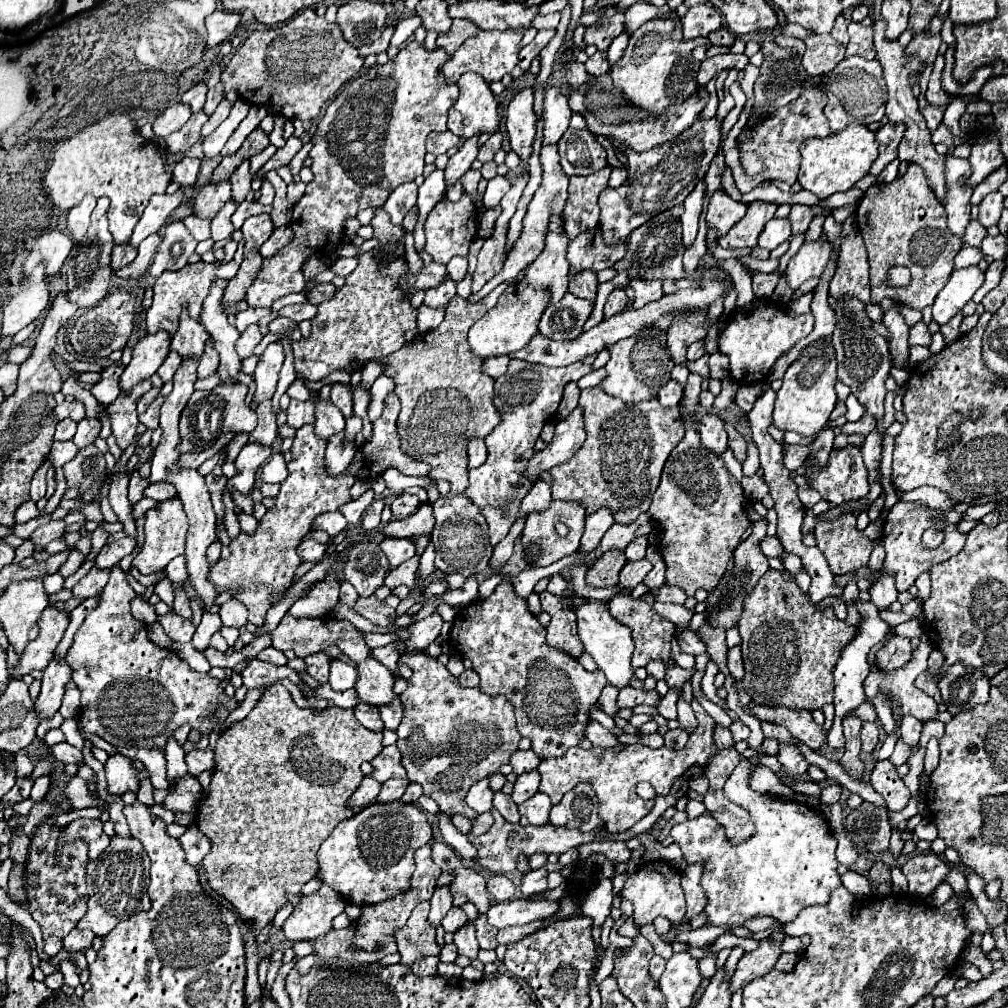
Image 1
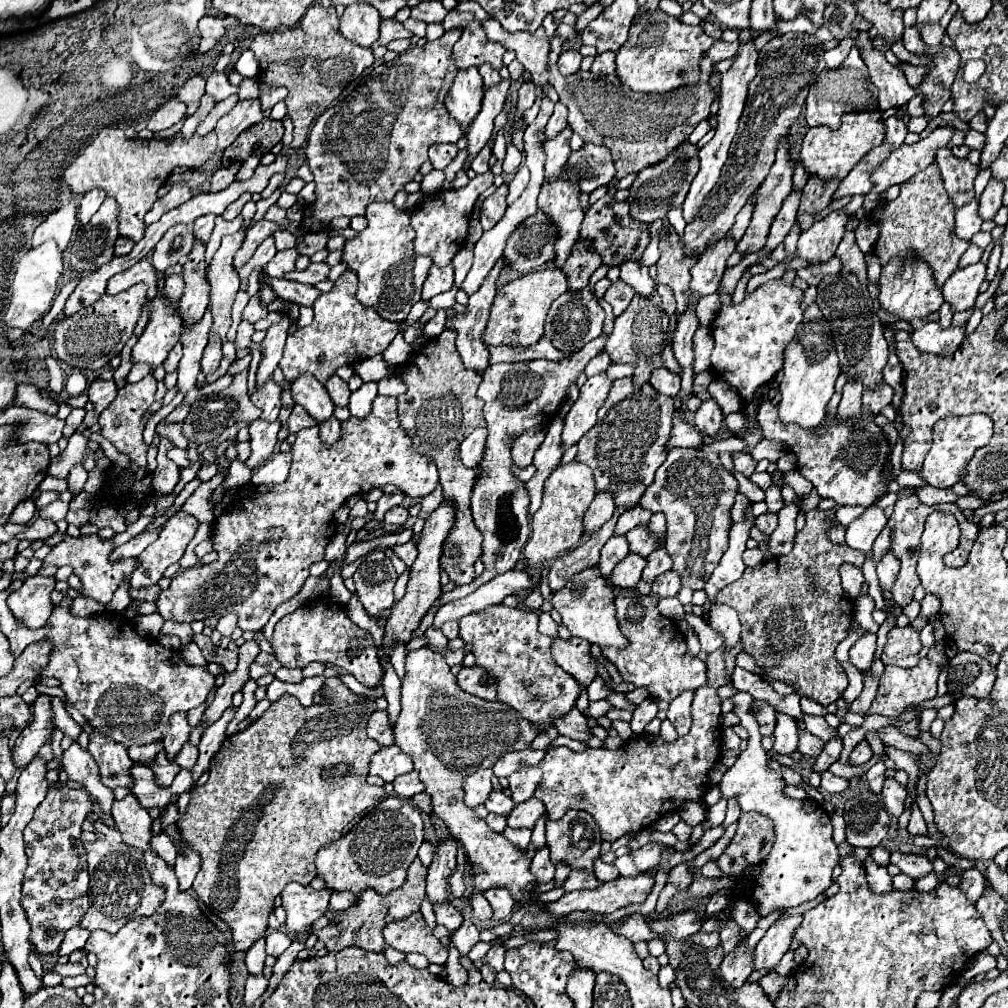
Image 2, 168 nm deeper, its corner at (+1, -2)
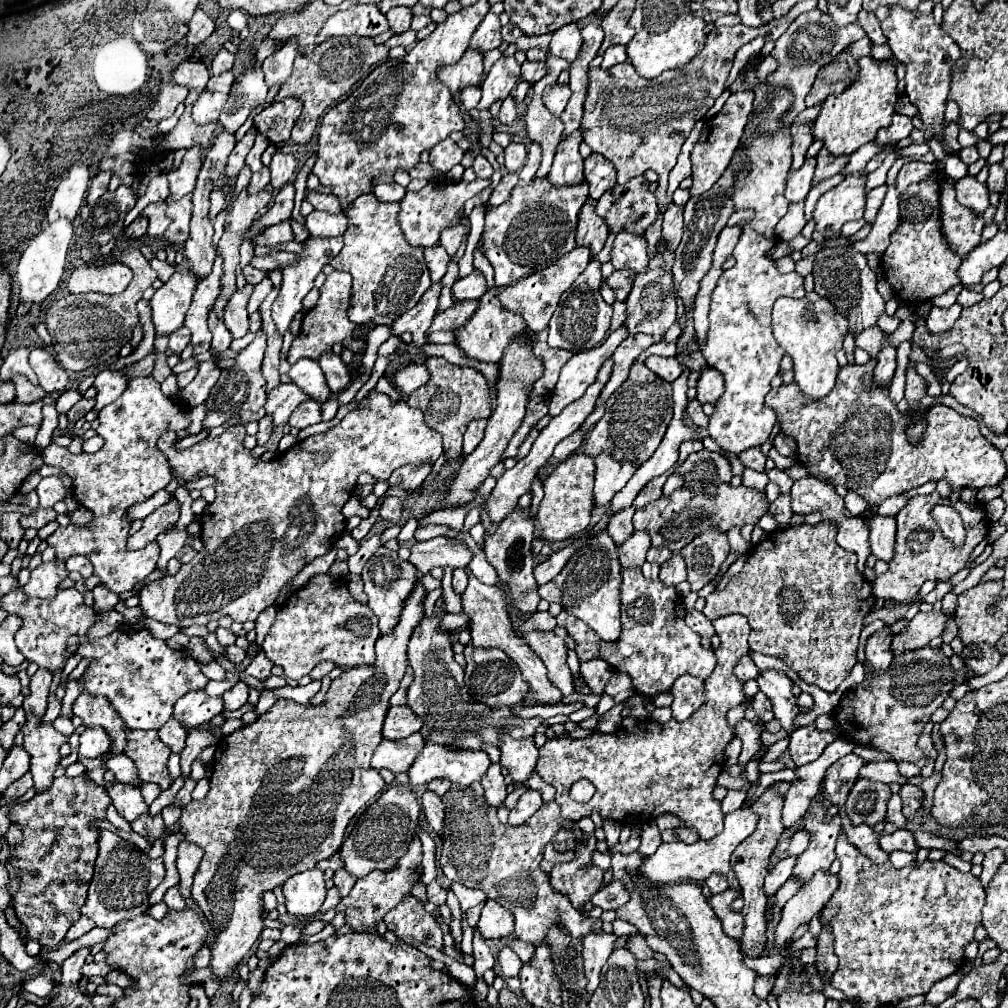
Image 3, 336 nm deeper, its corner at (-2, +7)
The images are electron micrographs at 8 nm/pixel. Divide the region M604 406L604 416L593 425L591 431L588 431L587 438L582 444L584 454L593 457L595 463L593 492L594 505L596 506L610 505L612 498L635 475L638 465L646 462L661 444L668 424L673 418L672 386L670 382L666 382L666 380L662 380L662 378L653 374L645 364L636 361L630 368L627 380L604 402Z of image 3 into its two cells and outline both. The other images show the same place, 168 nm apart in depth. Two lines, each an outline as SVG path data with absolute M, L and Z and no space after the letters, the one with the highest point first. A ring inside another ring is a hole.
M636 361L627 380L604 402L604 406L604 416L588 431L582 444L584 454L595 457L612 453L618 460L634 460L640 465L657 450L673 418L672 386L653 374L645 364Z
M612 453L593 457L595 463L594 505L610 505L623 486L635 475L638 464L634 460L618 460Z

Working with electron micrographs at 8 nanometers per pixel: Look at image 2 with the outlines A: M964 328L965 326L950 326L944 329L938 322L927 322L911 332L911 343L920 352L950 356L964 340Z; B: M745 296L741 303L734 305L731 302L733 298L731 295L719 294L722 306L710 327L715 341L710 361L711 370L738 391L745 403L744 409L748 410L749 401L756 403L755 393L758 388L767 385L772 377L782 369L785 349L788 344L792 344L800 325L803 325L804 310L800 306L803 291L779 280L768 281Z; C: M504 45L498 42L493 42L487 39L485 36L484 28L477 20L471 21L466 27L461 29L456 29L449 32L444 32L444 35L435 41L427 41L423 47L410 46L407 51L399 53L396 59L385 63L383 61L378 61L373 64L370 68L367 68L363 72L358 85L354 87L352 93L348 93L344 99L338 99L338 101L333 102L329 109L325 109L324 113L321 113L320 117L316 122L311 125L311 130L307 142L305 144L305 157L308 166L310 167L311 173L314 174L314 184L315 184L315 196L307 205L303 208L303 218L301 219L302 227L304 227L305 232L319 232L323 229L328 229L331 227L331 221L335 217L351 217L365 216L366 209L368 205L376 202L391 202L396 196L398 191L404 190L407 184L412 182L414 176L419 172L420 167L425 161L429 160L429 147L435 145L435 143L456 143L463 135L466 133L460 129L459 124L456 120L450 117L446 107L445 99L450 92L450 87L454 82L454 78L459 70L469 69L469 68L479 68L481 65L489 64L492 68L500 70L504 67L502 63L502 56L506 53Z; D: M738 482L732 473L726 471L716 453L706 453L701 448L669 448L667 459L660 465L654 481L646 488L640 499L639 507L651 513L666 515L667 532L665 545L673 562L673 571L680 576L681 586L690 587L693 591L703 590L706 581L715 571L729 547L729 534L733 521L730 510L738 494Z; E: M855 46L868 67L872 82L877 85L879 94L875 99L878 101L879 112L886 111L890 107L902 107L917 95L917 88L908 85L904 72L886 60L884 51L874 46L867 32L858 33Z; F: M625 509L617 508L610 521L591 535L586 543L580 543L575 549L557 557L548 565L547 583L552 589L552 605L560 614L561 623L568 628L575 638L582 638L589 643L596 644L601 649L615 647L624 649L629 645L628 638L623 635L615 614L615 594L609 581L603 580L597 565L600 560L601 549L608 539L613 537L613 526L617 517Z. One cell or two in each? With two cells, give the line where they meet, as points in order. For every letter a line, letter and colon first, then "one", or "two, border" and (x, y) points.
A: one
B: one
C: two, border (462, 30), (453, 44), (451, 52), (453, 63), (458, 70)
D: one
E: one
F: two, border (596, 567), (591, 566), (578, 572), (562, 588), (552, 592)

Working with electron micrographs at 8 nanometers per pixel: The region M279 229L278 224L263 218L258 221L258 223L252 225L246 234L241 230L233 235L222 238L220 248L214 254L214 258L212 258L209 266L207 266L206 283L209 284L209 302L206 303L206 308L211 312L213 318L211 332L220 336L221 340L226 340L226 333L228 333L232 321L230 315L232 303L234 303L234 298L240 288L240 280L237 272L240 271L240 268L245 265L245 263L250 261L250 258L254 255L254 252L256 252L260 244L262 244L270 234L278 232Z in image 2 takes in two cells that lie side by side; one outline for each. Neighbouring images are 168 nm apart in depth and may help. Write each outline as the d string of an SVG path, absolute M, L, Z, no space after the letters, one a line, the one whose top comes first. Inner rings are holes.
M265 218L252 225L246 232L243 244L233 259L235 271L239 272L240 268L250 261L250 258L254 255L254 252L256 252L260 244L262 244L270 234L278 232L279 229L278 224L268 221Z
M243 230L222 238L220 248L214 254L211 263L207 266L207 280L209 284L209 302L206 308L211 312L213 323L211 332L226 340L226 333L230 329L232 303L240 280L233 266L233 259L244 241Z

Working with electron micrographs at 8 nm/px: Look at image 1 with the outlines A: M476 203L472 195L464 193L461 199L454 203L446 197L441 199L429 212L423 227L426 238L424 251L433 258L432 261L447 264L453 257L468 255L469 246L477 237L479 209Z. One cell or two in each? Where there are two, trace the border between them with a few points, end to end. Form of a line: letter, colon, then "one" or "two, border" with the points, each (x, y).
A: one

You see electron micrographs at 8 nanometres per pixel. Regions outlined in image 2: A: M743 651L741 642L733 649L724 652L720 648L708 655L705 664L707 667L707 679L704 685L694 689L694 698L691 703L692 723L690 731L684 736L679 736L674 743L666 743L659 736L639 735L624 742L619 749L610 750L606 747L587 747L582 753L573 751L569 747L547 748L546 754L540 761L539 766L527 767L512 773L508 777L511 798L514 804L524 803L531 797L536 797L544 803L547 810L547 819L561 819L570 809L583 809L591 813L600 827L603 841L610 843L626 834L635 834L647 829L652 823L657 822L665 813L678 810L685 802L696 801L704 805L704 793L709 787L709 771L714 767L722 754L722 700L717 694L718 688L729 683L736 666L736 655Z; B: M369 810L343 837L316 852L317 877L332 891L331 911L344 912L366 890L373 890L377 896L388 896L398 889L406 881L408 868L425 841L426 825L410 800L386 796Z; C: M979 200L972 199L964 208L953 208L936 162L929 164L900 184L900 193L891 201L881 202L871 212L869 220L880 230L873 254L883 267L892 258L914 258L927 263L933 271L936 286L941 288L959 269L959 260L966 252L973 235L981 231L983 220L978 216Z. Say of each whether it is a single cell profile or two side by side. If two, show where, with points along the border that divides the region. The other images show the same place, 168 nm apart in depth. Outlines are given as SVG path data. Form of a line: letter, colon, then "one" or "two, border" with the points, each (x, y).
A: two, border (539, 765), (542, 773), (533, 796)
B: two, border (332, 891), (349, 891), (356, 898)
C: two, border (955, 210), (954, 233), (960, 238), (968, 240)

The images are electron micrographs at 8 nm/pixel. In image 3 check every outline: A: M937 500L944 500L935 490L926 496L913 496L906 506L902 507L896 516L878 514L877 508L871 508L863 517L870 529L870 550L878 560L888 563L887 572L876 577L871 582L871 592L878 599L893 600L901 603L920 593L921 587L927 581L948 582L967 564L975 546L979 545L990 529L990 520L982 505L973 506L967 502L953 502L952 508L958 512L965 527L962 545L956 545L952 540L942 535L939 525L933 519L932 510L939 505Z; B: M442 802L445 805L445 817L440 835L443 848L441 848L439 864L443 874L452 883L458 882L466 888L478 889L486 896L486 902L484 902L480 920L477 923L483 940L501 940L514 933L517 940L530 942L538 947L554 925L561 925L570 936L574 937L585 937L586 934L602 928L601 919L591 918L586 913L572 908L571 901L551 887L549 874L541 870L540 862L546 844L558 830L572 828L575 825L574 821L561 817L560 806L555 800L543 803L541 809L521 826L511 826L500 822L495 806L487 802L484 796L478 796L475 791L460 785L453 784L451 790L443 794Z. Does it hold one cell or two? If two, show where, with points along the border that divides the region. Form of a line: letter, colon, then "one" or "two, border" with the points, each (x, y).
A: two, border (896, 516), (895, 541), (892, 558), (889, 563)
B: two, border (486, 899), (495, 899), (512, 915), (514, 932)

